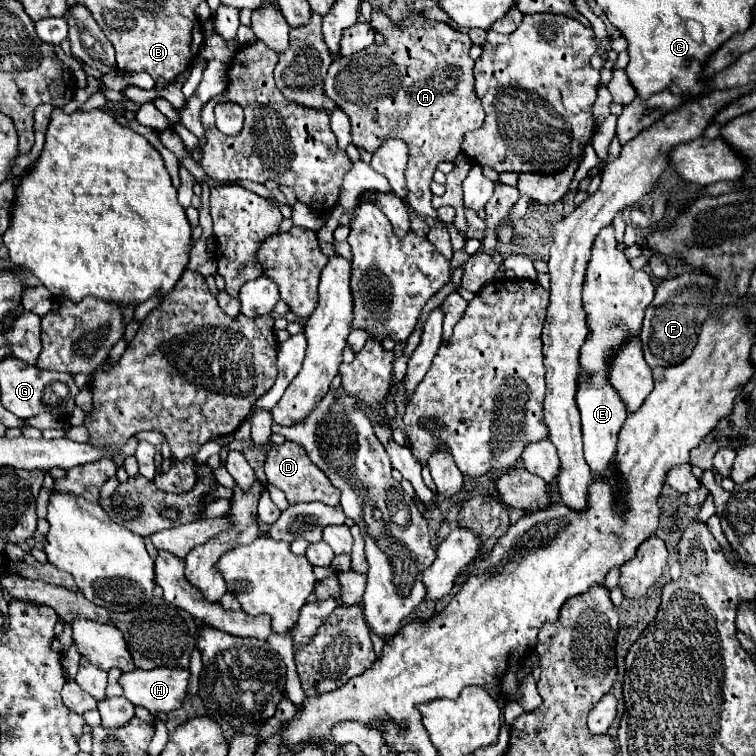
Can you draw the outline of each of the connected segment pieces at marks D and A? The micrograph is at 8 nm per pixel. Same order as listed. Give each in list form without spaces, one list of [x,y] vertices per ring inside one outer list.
[[[285,442],[281,446],[273,444],[269,450],[269,456],[265,460],[265,474],[269,478],[269,484],[273,484],[285,492],[289,504],[313,502],[313,500],[319,500],[329,506],[339,504],[339,490],[331,484],[331,480],[323,474],[323,470],[311,462],[311,458],[307,456],[307,452],[301,444],[295,444],[295,442]]]
[[[373,10],[371,24],[385,36],[385,44],[357,52],[355,56],[337,58],[323,82],[325,94],[349,116],[353,144],[373,152],[385,138],[401,138],[409,146],[409,162],[405,168],[407,180],[407,204],[413,206],[415,212],[435,218],[435,208],[431,206],[431,182],[435,174],[435,166],[439,162],[453,162],[461,152],[461,142],[465,132],[477,130],[483,124],[485,112],[481,100],[475,92],[473,66],[475,60],[469,56],[469,48],[473,46],[469,34],[453,30],[449,24],[441,24],[435,20],[427,20],[423,16],[411,16],[401,28],[395,26],[383,12]]]

